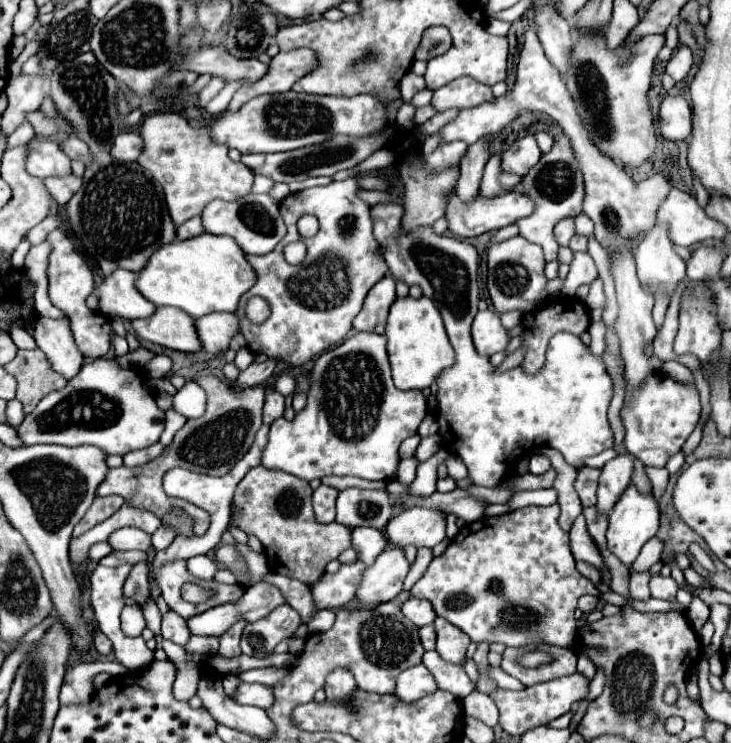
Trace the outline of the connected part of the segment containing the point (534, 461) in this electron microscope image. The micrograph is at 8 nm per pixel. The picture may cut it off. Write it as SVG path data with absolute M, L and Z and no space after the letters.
M531 456L531 464L529 464L531 474L545 474L545 470L549 468L551 468L551 462L547 456Z

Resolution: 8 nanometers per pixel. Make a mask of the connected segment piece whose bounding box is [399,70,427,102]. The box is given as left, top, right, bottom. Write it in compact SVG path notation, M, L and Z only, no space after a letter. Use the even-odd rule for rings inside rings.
M409 70L409 72L401 78L401 82L399 82L399 90L401 90L401 98L403 98L403 102L409 102L409 100L411 100L417 92L421 92L423 88L427 88L423 76L413 74L411 70Z

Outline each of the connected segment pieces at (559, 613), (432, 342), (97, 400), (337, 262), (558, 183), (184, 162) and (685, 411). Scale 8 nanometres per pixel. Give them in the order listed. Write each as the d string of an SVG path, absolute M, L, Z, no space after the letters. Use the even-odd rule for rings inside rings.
M559 504L527 506L503 516L481 518L463 526L447 550L433 558L425 574L411 588L411 596L425 598L433 604L437 616L461 628L473 642L503 642L505 646L527 646L531 642L547 642L569 646L576 638L574 617L577 600L583 594L599 596L599 590L575 570L575 558L569 548L569 534L557 524Z
M425 296L397 298L389 310L385 336L387 336L387 352L393 370L393 380L399 390L411 390L411 388L423 390L437 380L441 370L453 366L455 362L455 352L447 338L441 314L435 302Z
M97 358L83 364L79 374L67 382L63 390L47 394L37 408L25 416L17 428L19 438L29 444L93 444L105 454L125 456L159 440L165 426L165 412L155 404L155 392L147 386L147 378L135 366L121 368L113 360Z
M349 178L289 194L279 204L287 224L287 236L273 252L265 256L247 256L257 272L257 282L241 296L235 312L241 320L241 334L247 338L253 354L263 354L289 366L303 366L349 336L351 322L359 314L367 292L389 270L383 258L377 256L379 242L373 236L369 204L355 196L357 190L357 180ZM305 214L313 214L319 220L319 232L313 238L301 238L297 232L297 220ZM295 240L307 244L307 258L301 264L291 266L283 258L283 248ZM253 296L265 298L271 308L269 318L261 324L251 324L245 316L245 306Z
M559 138L555 140L553 148L541 156L541 160L529 170L529 174L523 176L523 182L519 182L515 188L511 188L511 192L517 194L525 194L533 200L533 214L519 218L515 224L519 228L519 234L523 238L527 238L533 244L539 244L545 252L545 260L551 262L557 258L559 246L557 240L553 236L553 228L561 218L567 216L577 216L581 212L581 204L583 204L583 196L585 196L585 188L583 188L583 174L581 168L577 166L577 160L573 158L573 150L571 150L571 142L569 138Z
M157 112L143 120L139 134L145 140L145 150L137 162L163 186L167 208L175 226L181 226L189 218L199 216L211 200L219 198L231 202L251 192L253 172L245 164L233 162L227 156L227 148L211 140L211 134L205 130L205 126L191 126L187 118L177 112ZM173 166L175 172L171 170Z
M651 374L649 378L645 378L645 382L639 388L629 388L627 380L625 382L625 400L623 400L623 408L621 408L621 422L625 428L625 446L627 450L637 456L645 466L655 466L655 468L663 468L667 464L667 460L681 450L681 446L685 444L685 440L689 438L689 434L693 432L693 428L699 422L699 414L701 414L701 404L699 404L699 392L693 384L681 384L675 382L673 378L669 378L667 374Z

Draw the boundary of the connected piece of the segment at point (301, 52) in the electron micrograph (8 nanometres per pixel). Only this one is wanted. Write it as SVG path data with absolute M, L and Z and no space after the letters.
M297 48L291 52L279 52L271 64L269 70L265 74L265 78L261 78L255 84L243 86L237 96L233 96L233 102L229 102L227 110L239 110L245 102L249 102L251 98L257 98L261 94L281 94L291 90L291 86L305 76L307 72L313 70L313 66L317 64L317 58L313 54L313 50L309 48Z

